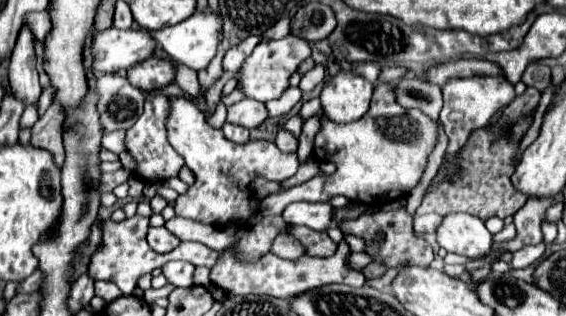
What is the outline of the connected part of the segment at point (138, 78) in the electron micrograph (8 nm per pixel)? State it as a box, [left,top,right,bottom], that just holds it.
[126,59,174,93]

